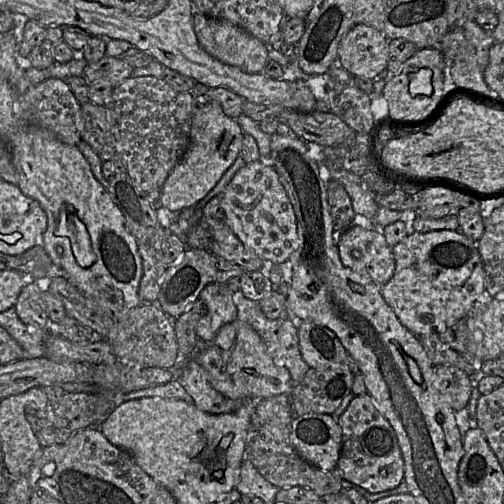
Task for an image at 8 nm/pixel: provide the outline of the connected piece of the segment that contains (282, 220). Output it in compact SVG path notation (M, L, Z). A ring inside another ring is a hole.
M267 161L246 163L222 192L227 225L239 240L266 264L281 265L289 259L297 241L297 221L276 170Z

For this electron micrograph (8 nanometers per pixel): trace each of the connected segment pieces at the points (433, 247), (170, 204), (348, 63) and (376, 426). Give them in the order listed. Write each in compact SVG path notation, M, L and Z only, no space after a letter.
M435 230L407 235L392 248L395 259L393 277L383 286L381 293L399 321L416 336L439 334L466 317L475 301L485 290L485 273L477 243L460 230Z
M198 101L192 117L188 148L160 189L162 206L180 212L202 200L240 155L243 135L236 120L228 117L217 102Z
M357 24L340 42L338 64L353 76L374 80L387 68L388 40L373 26Z
M368 393L355 396L337 424L342 431L342 448L336 468L344 480L371 493L393 489L403 481L404 460L396 434Z

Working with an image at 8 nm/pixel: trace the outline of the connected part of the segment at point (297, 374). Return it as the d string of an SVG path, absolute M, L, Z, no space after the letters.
M241 291L233 293L233 302L238 312L237 319L250 325L260 335L274 363L285 367L289 371L293 386L294 384L299 384L310 367L304 361L300 352L298 321L288 317L280 317L275 320L266 318L260 309L259 301L246 298Z

